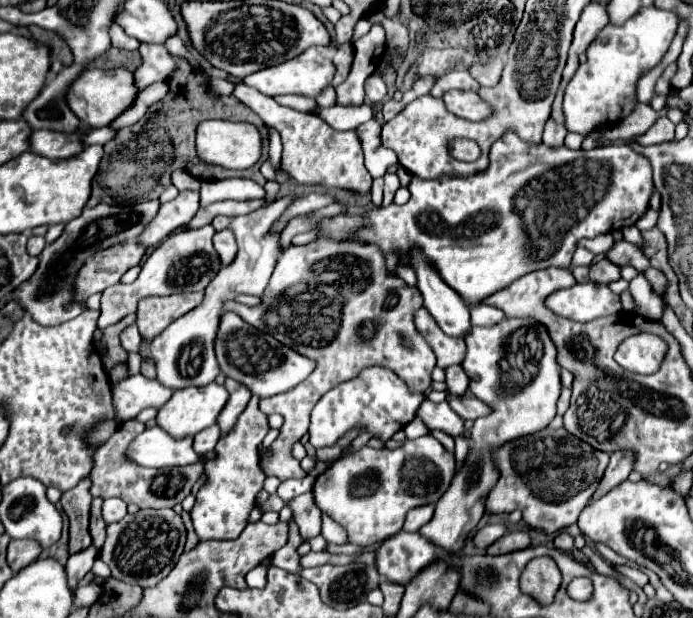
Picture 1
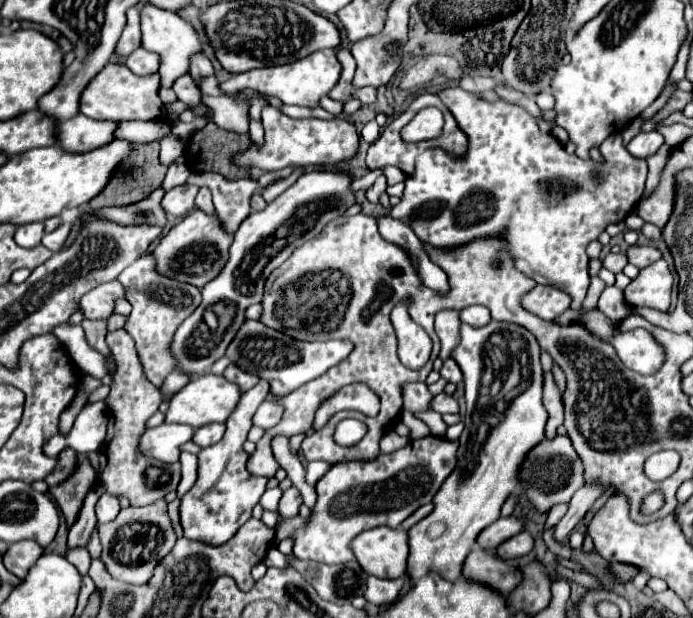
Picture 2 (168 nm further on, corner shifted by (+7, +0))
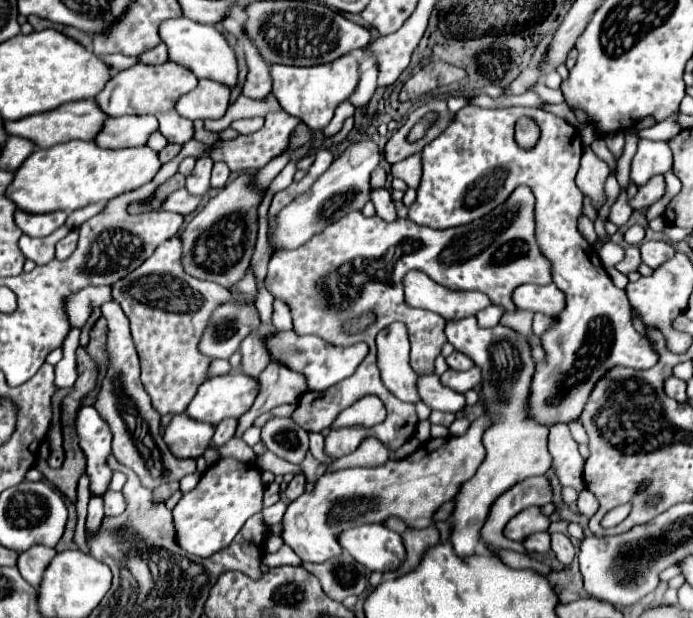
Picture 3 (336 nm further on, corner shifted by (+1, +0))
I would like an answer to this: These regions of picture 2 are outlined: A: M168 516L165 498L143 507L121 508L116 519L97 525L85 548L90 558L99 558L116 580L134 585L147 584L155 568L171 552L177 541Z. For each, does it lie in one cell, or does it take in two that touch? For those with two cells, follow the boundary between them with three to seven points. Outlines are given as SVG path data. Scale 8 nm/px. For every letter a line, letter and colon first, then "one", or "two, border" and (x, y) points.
A: two, border (97, 529), (101, 544), (100, 557)

